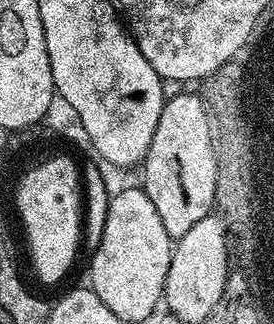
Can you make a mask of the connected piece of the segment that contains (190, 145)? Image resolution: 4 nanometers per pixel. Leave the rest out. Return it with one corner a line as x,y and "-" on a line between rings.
200,92
177,93
168,98
163,107
163,115
159,115
158,125
155,127
154,138
151,139
150,149
145,155
143,169
145,169
145,182
143,188
147,199
159,211
159,219
163,219
163,227
167,227
170,239
187,235
195,223
214,212
216,161
215,147
212,145
213,120
208,107

